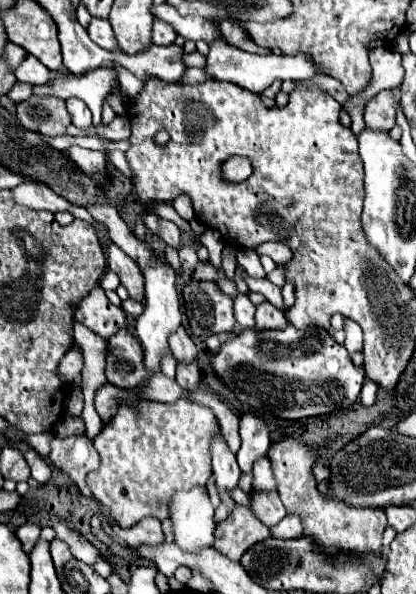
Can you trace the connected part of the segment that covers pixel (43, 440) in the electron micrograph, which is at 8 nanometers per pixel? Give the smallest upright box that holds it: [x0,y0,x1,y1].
[23,433,49,457]

